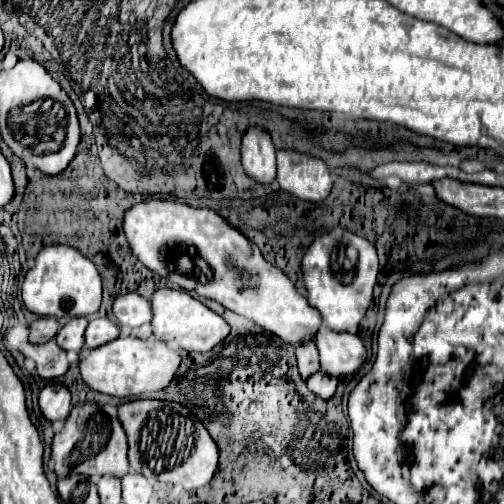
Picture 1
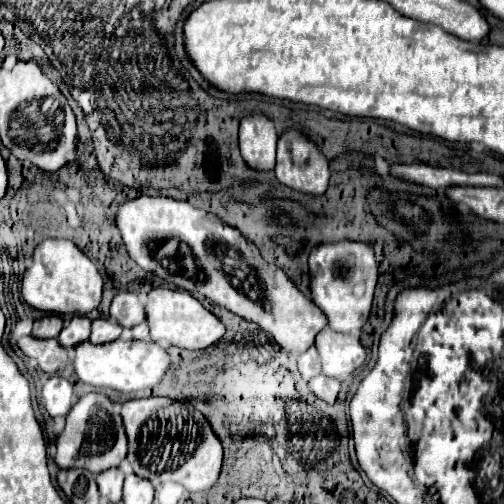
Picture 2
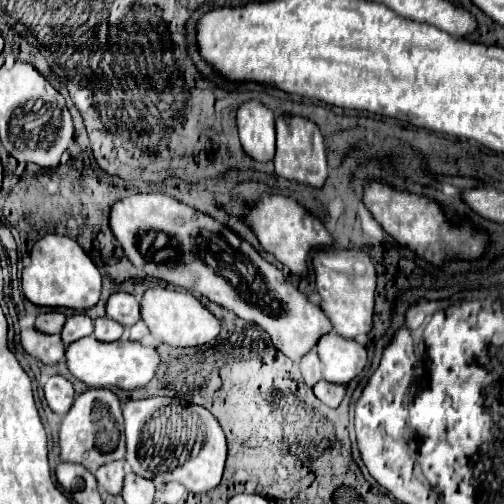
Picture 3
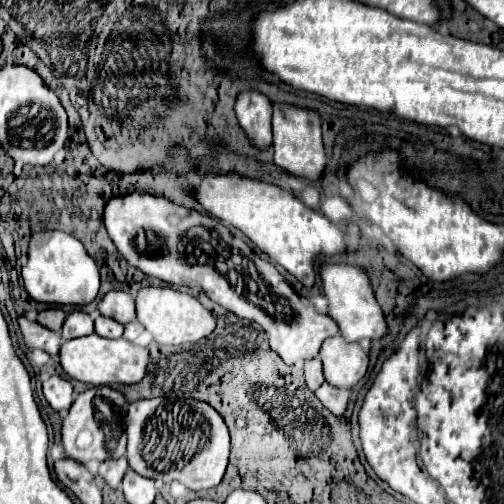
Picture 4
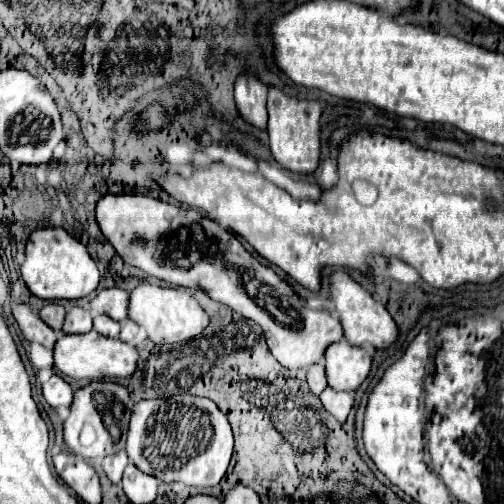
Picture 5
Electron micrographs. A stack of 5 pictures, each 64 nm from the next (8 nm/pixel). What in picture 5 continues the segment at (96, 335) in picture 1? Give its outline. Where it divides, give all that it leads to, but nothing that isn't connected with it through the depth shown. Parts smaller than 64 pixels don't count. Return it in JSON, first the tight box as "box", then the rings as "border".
{"box":[94,316,120,338],"border":[[[96,316],[94,318],[94,330],[100,332],[102,336],[108,336],[108,338],[118,338],[120,334],[120,324],[116,320],[112,320],[110,316]]]}

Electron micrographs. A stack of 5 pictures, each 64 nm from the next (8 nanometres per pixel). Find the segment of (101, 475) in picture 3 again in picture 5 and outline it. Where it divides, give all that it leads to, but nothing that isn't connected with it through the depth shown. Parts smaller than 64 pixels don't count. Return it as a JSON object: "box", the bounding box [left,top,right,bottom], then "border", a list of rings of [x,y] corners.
{"box":[102,450,128,484],"border":[[[120,450],[120,452],[112,454],[112,456],[106,456],[106,458],[104,458],[104,462],[102,462],[102,468],[104,468],[104,472],[108,474],[108,478],[116,484],[116,482],[120,482],[120,478],[122,478],[122,474],[124,474],[126,464],[128,464],[126,450]]]}

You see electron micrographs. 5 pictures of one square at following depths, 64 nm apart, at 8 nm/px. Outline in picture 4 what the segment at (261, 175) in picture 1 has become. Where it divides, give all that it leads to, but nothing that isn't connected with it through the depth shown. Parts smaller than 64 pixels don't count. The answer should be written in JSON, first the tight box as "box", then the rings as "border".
{"box":[236,90,272,148],"border":[[[244,90],[236,98],[236,116],[240,126],[246,130],[250,140],[266,148],[272,142],[272,104],[268,96],[264,96],[258,90]]]}

